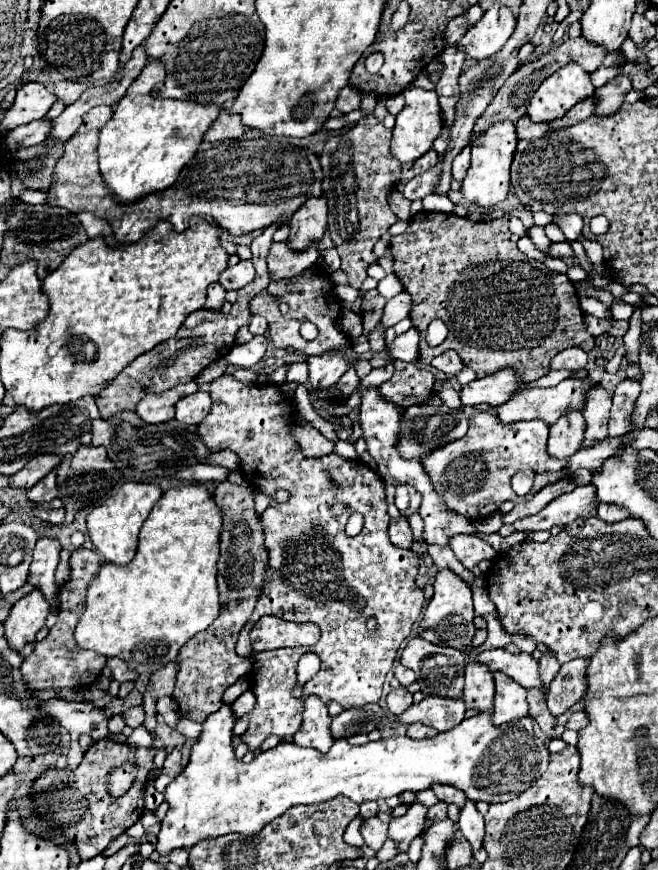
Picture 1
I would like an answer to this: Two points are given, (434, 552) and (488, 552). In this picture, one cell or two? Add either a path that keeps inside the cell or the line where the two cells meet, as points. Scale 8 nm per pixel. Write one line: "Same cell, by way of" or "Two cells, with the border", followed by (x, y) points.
Two cells, with the border (448, 547), (451, 548), (457, 560), (460, 560), (461, 564), (464, 564), (464, 567), (471, 571)

